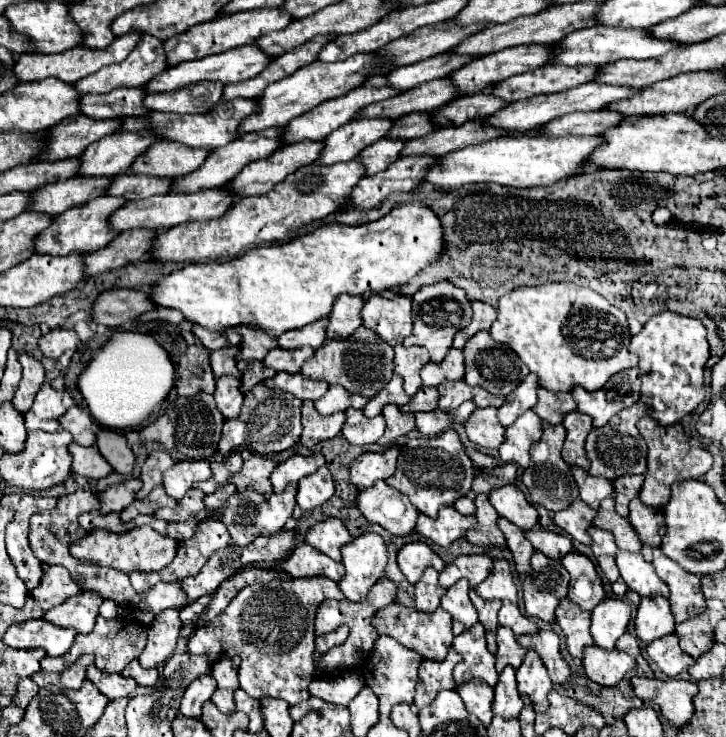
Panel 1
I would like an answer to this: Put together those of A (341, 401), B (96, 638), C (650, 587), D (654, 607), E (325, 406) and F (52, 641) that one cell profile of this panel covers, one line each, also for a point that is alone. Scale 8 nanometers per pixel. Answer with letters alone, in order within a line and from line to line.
A E
B
C
D
F

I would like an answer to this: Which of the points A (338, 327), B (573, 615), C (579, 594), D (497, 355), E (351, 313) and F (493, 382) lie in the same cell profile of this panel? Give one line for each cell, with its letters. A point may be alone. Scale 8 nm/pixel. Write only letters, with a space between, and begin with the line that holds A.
A E
B
C
D F

